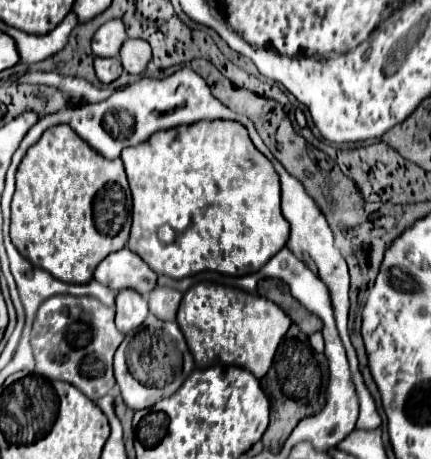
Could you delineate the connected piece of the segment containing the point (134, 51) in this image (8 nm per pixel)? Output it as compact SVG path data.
M127 39L119 49L119 59L129 75L141 75L151 61L151 47L143 39Z

